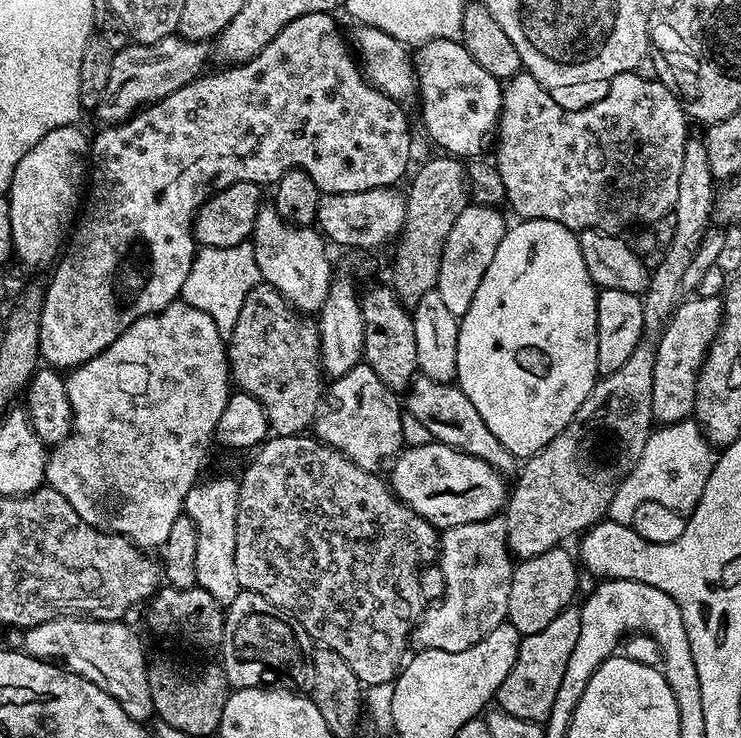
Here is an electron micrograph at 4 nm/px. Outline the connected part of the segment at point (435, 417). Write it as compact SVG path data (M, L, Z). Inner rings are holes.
M421 375L411 381L406 395L408 395L408 400L406 396L406 411L414 414L418 422L426 425L426 430L430 430L433 441L470 454L486 462L501 474L517 471L517 457L513 456L510 450L506 450L506 446L502 446L502 442L498 442L494 434L490 434L486 422L482 422L482 414L474 410L474 402L470 402L470 398L466 398L464 391L455 383L442 384L437 380L431 380L428 376Z

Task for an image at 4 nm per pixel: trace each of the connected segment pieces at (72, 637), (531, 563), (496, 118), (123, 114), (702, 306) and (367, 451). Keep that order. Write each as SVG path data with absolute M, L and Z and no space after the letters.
M65 616L58 620L42 622L23 633L23 651L28 655L55 662L70 672L85 676L110 694L130 714L141 722L153 719L150 684L147 681L149 661L144 661L144 648L127 623L118 620L89 620Z
M564 546L551 548L534 558L519 561L513 567L507 621L518 629L521 637L538 634L538 630L550 626L550 622L558 618L561 610L575 601L572 599L576 596L578 564L573 553L571 556L566 549L567 547Z
M459 39L428 41L420 45L415 49L412 66L416 69L420 116L424 119L424 128L428 131L429 138L440 147L437 149L453 158L483 157L483 152L487 148L489 151L493 143L500 122L500 107L504 97L501 81L496 80L494 74L486 74L486 70L474 62Z
M178 34L162 38L153 44L125 43L125 48L115 53L110 62L110 82L102 94L94 116L104 120L105 125L119 124L130 116L135 116L142 108L182 90L191 80L197 79L205 71L204 63L210 60L207 43L183 40Z
M700 296L688 298L679 303L672 317L659 333L657 344L654 344L656 361L654 362L654 394L652 395L652 414L661 425L677 424L680 420L687 420L693 415L696 407L696 382L700 379L700 370L704 360L708 357L708 349L720 335L724 322L724 304L715 296Z
M359 363L344 376L327 385L326 395L316 413L314 436L321 444L336 449L359 466L379 469L383 460L391 461L405 447L402 438L402 400L388 388L366 363Z

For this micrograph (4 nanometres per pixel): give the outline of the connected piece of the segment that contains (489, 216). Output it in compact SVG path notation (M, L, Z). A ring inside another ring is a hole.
M469 203L468 208L462 210L462 214L458 214L442 250L440 273L435 287L435 291L439 292L442 298L442 306L450 310L450 314L459 318L466 314L466 310L470 310L474 290L478 290L478 282L482 282L486 266L490 266L494 250L498 250L505 231L504 216L495 207Z

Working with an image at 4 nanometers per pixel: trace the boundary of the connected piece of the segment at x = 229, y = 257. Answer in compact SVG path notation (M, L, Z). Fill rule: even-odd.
M244 241L234 247L199 247L192 260L190 274L183 283L181 299L204 313L210 314L212 320L222 332L230 330L237 320L242 302L250 290L261 283L256 251L251 241Z

